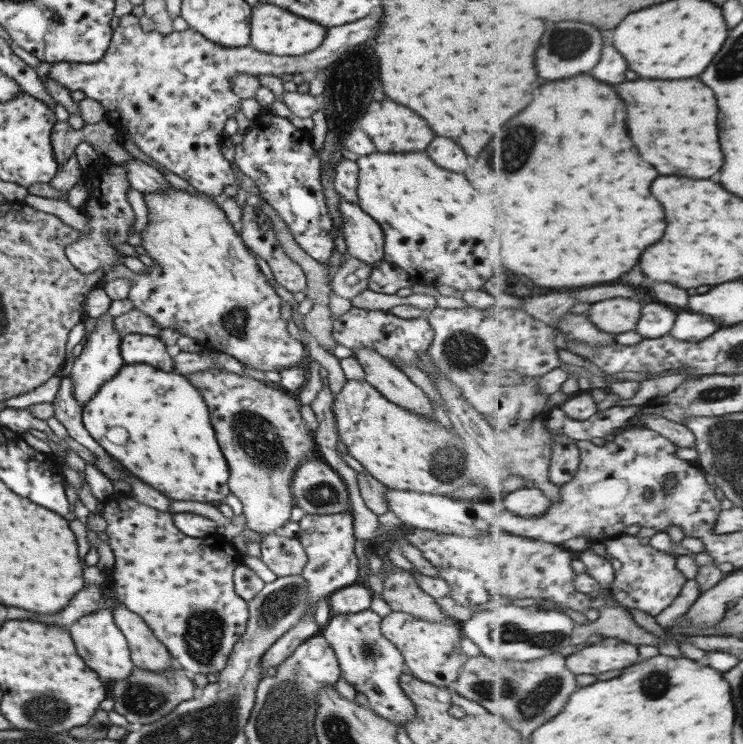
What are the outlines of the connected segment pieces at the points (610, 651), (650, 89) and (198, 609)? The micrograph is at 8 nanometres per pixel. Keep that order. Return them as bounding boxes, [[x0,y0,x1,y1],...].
[[567,637,643,674],[619,80,725,178],[102,496,248,676]]

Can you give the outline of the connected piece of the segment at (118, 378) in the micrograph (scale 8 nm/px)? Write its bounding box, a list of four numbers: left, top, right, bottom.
[81,364,229,502]

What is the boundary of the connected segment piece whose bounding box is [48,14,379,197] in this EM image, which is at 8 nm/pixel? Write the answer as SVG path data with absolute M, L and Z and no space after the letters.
M127 14L119 18L119 23L112 32L109 47L99 60L89 64L52 63L48 74L67 90L81 90L85 97L99 101L106 114L104 118L117 128L117 134L135 143L135 146L155 163L186 180L196 192L209 196L220 196L227 184L233 184L234 172L219 151L219 141L224 125L229 118L234 118L240 111L240 98L230 89L229 79L234 74L268 74L280 76L283 73L322 70L331 64L347 48L353 48L367 38L373 38L377 32L377 18L364 17L341 26L327 27L323 43L315 51L299 56L274 56L258 52L249 46L226 48L206 40L193 29L171 31L162 35L155 29L143 32L138 18Z

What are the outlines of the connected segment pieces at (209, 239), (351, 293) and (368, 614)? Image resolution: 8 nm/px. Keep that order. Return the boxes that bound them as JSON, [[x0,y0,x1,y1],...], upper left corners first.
[[104,186,305,372],[329,258,371,301],[321,609,414,728]]

